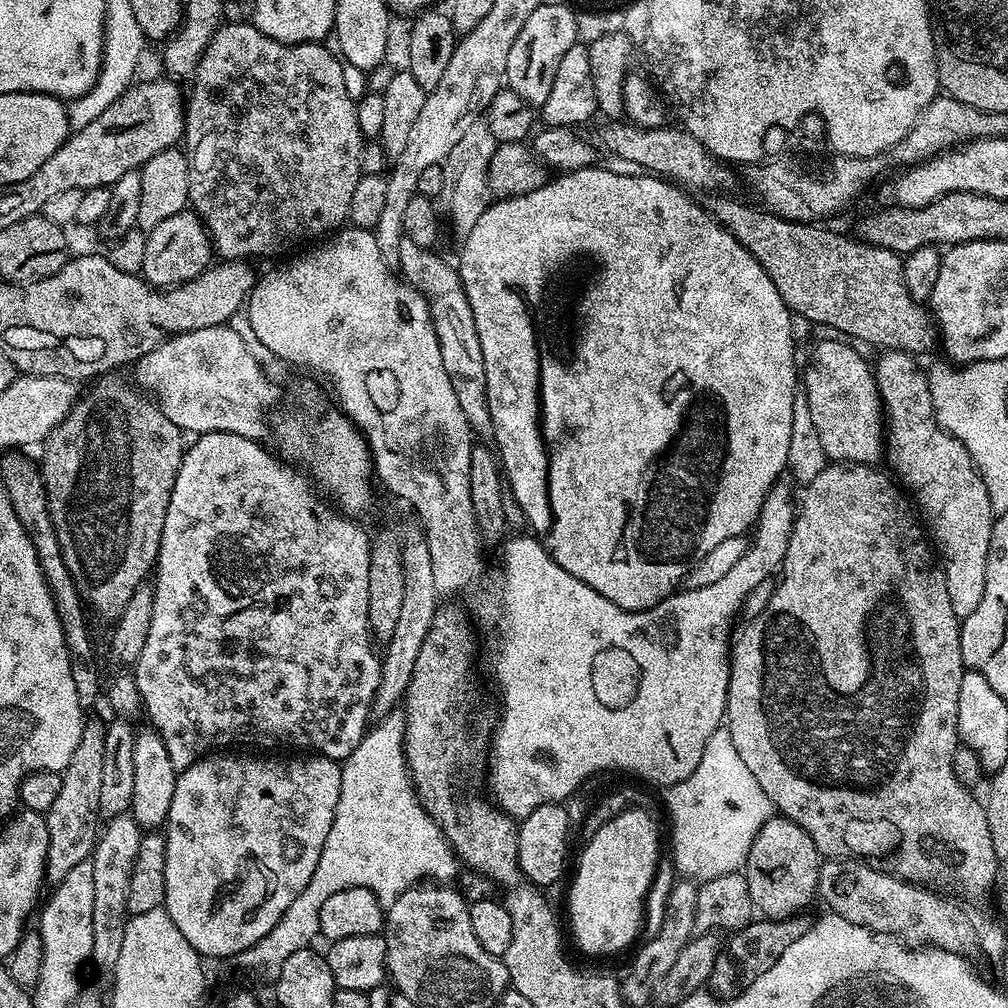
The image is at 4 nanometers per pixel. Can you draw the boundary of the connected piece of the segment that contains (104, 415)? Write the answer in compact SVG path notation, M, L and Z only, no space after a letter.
M120 374L105 375L103 378L97 379L92 386L93 388L85 396L83 393L77 399L75 406L70 410L70 414L66 414L63 422L42 442L44 453L41 454L40 460L38 459L38 469L48 498L48 510L53 528L57 532L58 542L61 546L61 556L65 559L65 564L80 591L80 599L91 611L93 608L102 619L114 622L120 617L122 610L126 610L126 602L130 602L130 598L134 598L134 592L138 590L138 586L145 583L153 575L159 561L166 510L170 506L170 494L174 490L174 478L178 478L180 463L186 451L186 440L180 428L174 426L174 422L170 422L170 418L166 418L166 414L155 399L147 391L137 387L135 383L129 382L127 384L120 377Z

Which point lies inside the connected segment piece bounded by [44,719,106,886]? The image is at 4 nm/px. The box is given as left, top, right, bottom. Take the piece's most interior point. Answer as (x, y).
(72, 834)

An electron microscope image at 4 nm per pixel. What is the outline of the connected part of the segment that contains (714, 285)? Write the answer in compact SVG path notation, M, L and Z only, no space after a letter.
M589 166L580 168L576 172L565 172L557 175L557 180L549 184L533 187L532 191L521 196L512 196L509 200L496 200L489 204L486 214L478 218L474 230L463 237L464 249L460 252L458 271L461 284L464 287L466 298L474 314L474 325L477 327L478 341L481 342L482 361L486 372L486 398L488 399L490 418L494 422L495 451L498 453L499 463L502 465L502 476L506 481L507 491L518 502L524 512L527 527L541 541L548 553L555 558L558 566L574 578L586 582L590 590L598 590L602 598L614 602L627 612L645 612L656 604L661 604L667 596L673 595L685 583L688 571L692 569L718 542L726 538L743 536L760 519L760 507L768 497L768 492L786 472L788 455L790 454L791 422L793 421L794 396L798 387L798 364L796 368L796 348L792 345L793 313L783 296L778 294L774 282L762 270L762 266L733 238L719 222L712 219L699 203L696 204L687 196L687 191L681 190L675 183L655 174L641 174L638 176L623 176L614 174L607 166Z

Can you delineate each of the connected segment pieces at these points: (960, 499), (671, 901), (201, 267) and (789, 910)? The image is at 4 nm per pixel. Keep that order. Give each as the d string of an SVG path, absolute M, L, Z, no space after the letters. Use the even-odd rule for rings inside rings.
M884 350L877 356L880 357L878 357L877 360L874 360L876 385L880 391L880 403L884 405L884 411L886 413L885 457L894 468L895 471L893 470L893 473L897 476L899 483L909 491L910 494L912 492L920 508L921 513L919 512L919 515L921 516L923 527L925 528L929 541L935 550L938 563L943 570L943 576L946 578L946 590L949 591L950 604L954 609L957 619L963 620L978 608L978 602L982 600L983 591L985 589L986 558L989 554L990 534L992 533L992 522L994 519L994 513L990 506L990 498L988 493L986 493L986 486L985 483L982 482L980 472L974 466L973 460L969 456L969 452L960 442L958 442L957 439L941 428L940 424L937 423L936 415L932 409L932 395L930 394L928 377L925 369L923 367L920 369L919 366L916 365L917 357L910 352L898 352L895 350Z
M677 879L677 884L668 892L664 900L664 917L660 920L660 929L656 936L652 936L644 945L641 943L635 949L636 957L628 968L628 973L622 976L624 998L629 1005L644 1004L653 999L653 992L664 975L670 971L670 966L677 961L682 948L692 939L697 931L696 926L696 903L698 902L697 885L691 879Z
M191 210L174 214L174 218L166 218L147 233L146 258L142 258L140 272L154 288L167 290L177 284L185 284L198 274L206 271L214 260L212 239L199 216Z
M773 814L762 826L762 830L758 830L758 834L750 846L748 861L745 862L742 869L744 877L748 879L748 885L750 886L753 909L761 917L769 920L785 920L787 916L803 913L807 909L804 907L811 902L812 896L814 900L817 895L821 863L822 857L814 846L810 834L806 834L806 830L802 830L802 826L798 826L787 816Z

